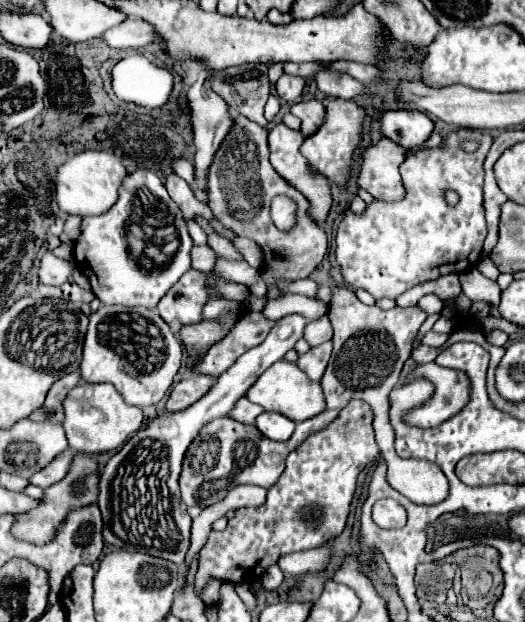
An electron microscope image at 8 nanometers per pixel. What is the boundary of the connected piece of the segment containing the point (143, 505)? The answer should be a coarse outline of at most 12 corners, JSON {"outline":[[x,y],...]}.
{"outline":[[290,313],[192,407],[154,417],[104,467],[104,541],[182,563],[178,477],[308,319]]}

